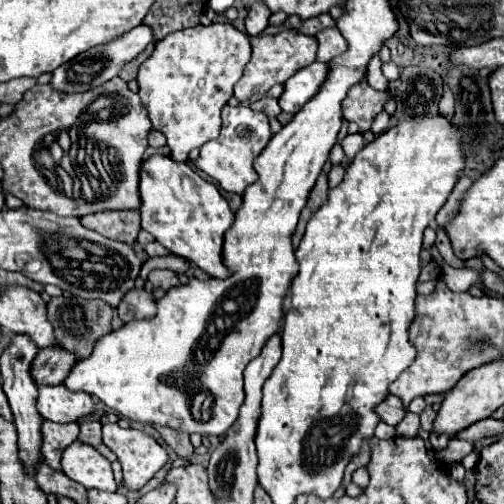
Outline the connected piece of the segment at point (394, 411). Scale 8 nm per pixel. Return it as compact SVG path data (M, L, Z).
M388 395L386 401L376 407L376 413L380 415L380 419L384 423L398 425L406 415L406 407L404 407L404 403L400 403L400 399L396 399L396 395Z

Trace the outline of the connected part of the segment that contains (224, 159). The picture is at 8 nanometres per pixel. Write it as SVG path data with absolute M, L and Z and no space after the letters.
M226 105L222 109L222 131L220 137L214 141L208 141L200 147L200 157L196 159L196 165L218 181L218 185L224 191L242 193L248 185L256 181L256 171L252 167L256 155L268 145L268 139L272 139L268 117L260 111L252 111L248 105L230 107Z

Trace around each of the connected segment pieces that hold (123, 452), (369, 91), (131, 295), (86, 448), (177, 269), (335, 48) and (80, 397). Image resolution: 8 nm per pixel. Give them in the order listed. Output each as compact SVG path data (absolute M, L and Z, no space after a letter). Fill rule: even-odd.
M106 423L102 425L102 441L116 453L128 489L144 487L168 461L168 453L162 445L132 427L124 429L118 423Z
M366 81L356 83L354 87L350 87L342 103L344 119L358 123L360 131L368 131L372 127L372 119L384 109L390 97L390 91L376 91Z
M144 289L128 291L126 297L122 299L122 303L118 305L118 315L124 323L156 315L156 305L154 305L152 295Z
M80 441L68 445L62 455L62 471L70 479L82 483L86 489L116 491L110 461L100 455L92 445Z
M164 255L164 257L148 257L142 265L142 279L148 279L148 273L154 269L170 269L174 273L186 273L190 269L190 263L178 255Z
M324 29L316 35L320 47L318 47L318 55L316 61L330 61L334 57L338 57L340 53L346 51L346 41L342 39L342 35L338 33L338 29Z
M64 383L60 385L38 385L36 409L44 419L56 423L72 423L80 421L84 415L94 411L94 403L90 395L68 391Z

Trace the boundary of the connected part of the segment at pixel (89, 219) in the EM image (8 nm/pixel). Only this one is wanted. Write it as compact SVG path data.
M98 211L96 215L80 217L82 225L102 233L108 239L120 239L124 243L136 243L140 231L138 211Z

